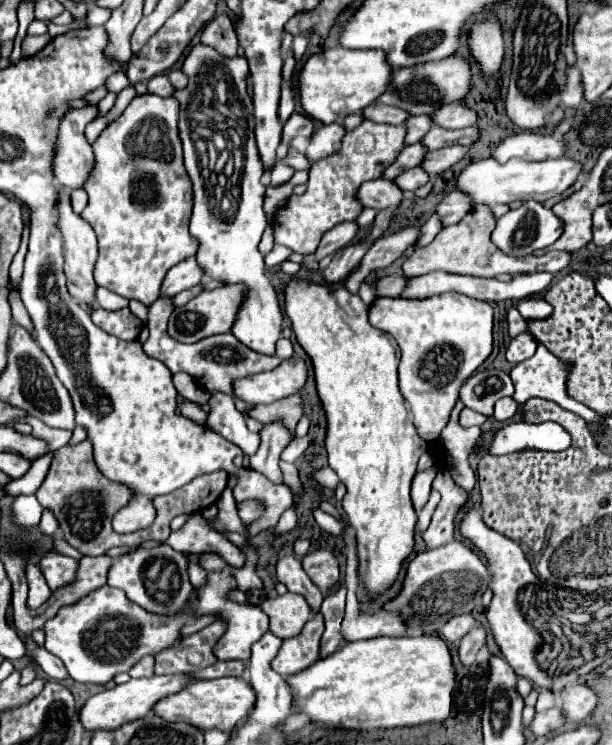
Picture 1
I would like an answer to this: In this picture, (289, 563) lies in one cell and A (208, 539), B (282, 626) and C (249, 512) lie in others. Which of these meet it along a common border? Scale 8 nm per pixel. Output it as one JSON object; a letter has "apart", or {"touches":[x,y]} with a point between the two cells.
{"A":"apart","B":{"touches":[304,598]},"C":"apart"}

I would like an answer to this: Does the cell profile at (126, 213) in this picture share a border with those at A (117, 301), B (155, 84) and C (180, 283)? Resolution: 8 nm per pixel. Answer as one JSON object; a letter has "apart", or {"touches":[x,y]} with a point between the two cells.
{"A":{"touches":[114,292]},"B":{"touches":[160,95]},"C":{"touches":[170,269]}}

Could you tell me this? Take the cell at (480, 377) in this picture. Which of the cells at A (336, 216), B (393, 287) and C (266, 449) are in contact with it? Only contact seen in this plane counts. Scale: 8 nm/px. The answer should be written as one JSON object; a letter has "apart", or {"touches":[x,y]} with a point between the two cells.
{"A":"apart","B":"apart","C":"apart"}

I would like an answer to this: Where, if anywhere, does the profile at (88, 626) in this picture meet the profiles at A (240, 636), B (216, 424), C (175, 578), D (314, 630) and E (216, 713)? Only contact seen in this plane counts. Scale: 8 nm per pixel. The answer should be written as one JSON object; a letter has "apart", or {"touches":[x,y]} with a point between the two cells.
{"A":{"touches":[194,611]},"B":"apart","C":{"touches":[141,606]},"D":"apart","E":"apart"}

